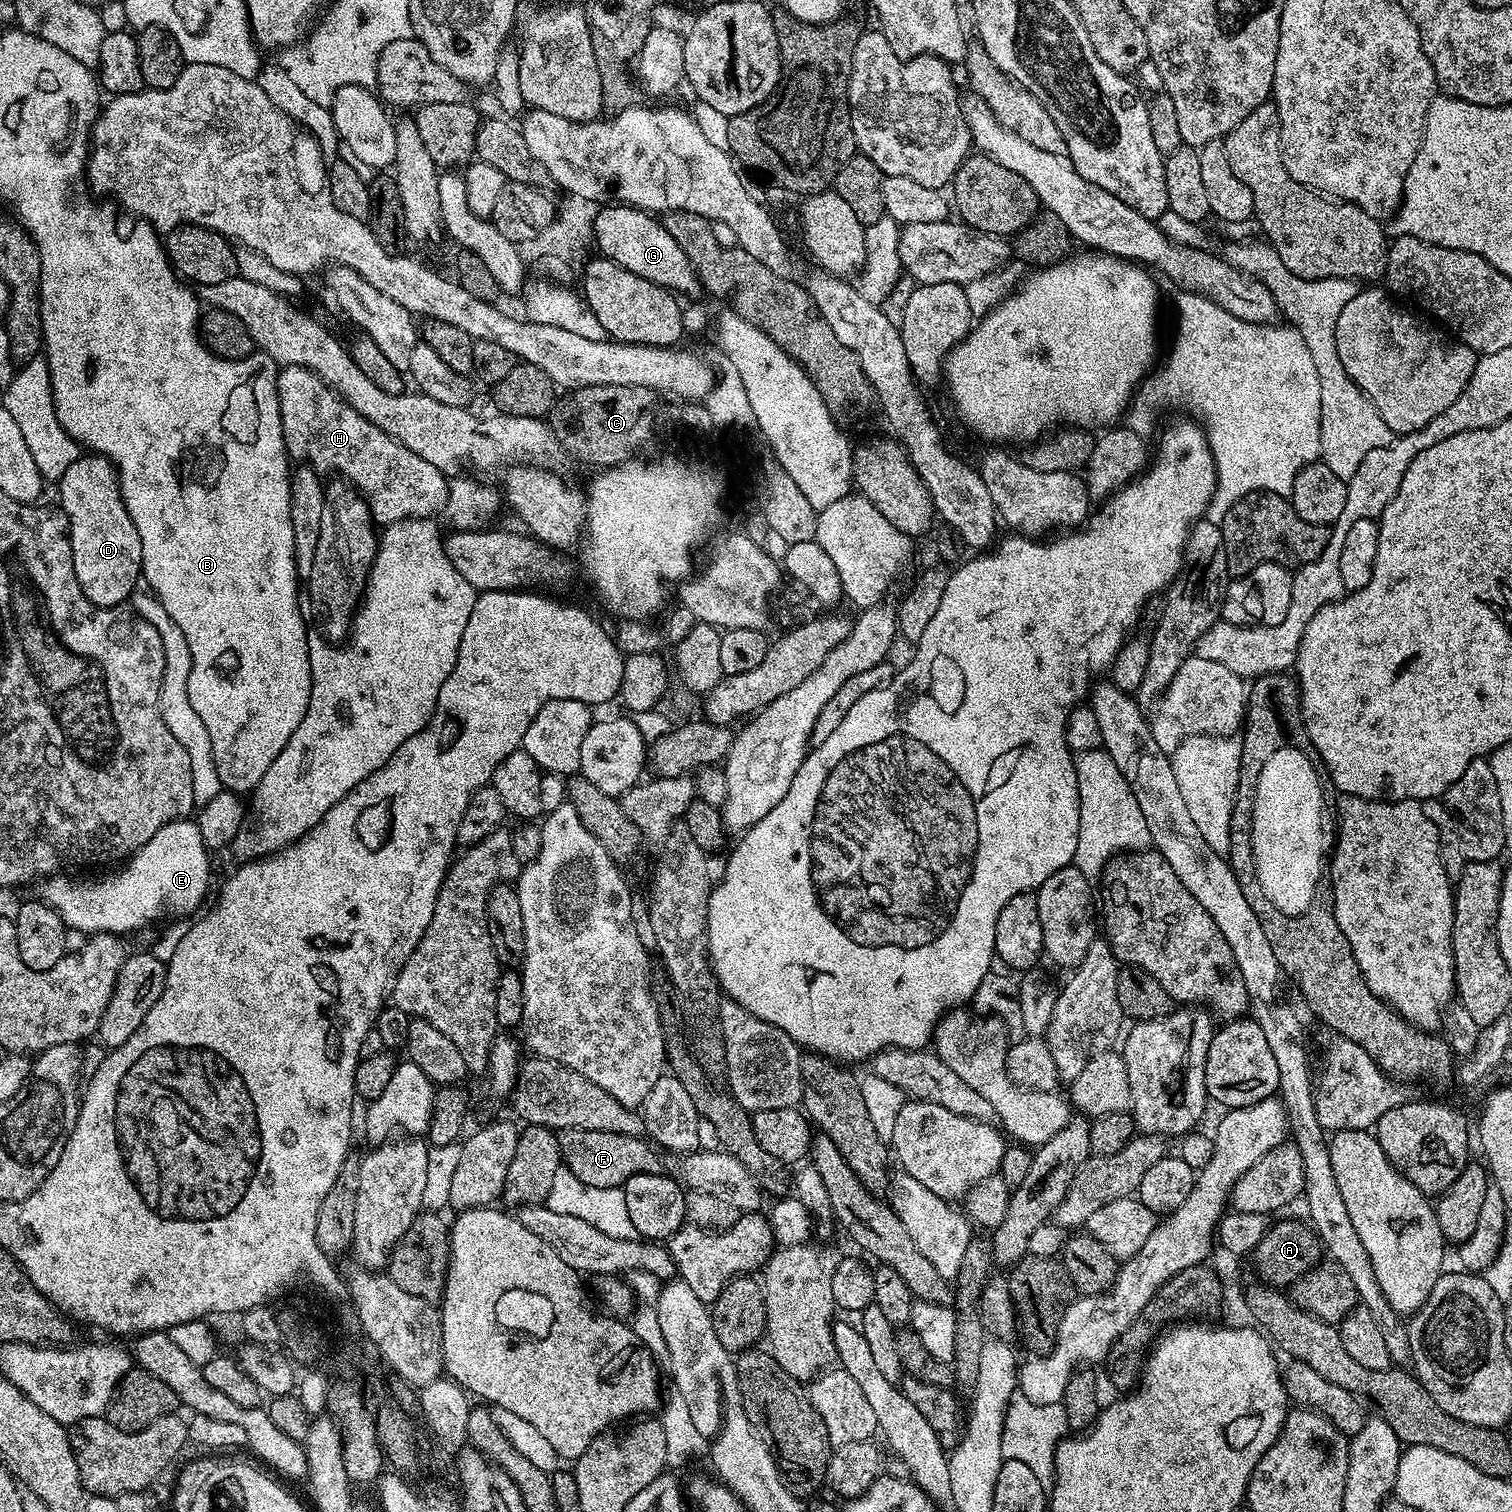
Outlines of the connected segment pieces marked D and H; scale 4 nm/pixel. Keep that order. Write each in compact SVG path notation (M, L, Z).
M82 454L62 474L58 487L58 504L68 516L74 574L82 594L99 608L121 607L137 591L136 580L138 584L142 576L142 538L138 538L138 530L124 505L116 467L104 456Z
M290 366L289 368L281 367L276 378L276 389L278 390L278 402L280 403L280 413L282 414L282 434L284 435L284 445L288 451L289 457L296 462L307 462L311 467L315 468L321 474L327 472L339 473L347 483L353 485L357 492L368 501L368 507L372 510L372 519L377 525L387 526L397 524L400 520L419 520L421 518L432 518L437 514L443 513L448 502L448 485L449 477L438 470L438 466L430 466L430 462L426 462L426 458L418 458L418 454L414 454L414 450L406 450L406 446L402 446L402 442L398 442L394 438L390 438L390 434L386 434L382 430L378 430L378 426L374 426L374 422L370 422L366 418L362 418L362 414L358 414L358 410L354 410L354 406L350 406L337 392L326 382L322 382L322 378L318 378L318 374L314 374L310 370L306 370L302 366Z

